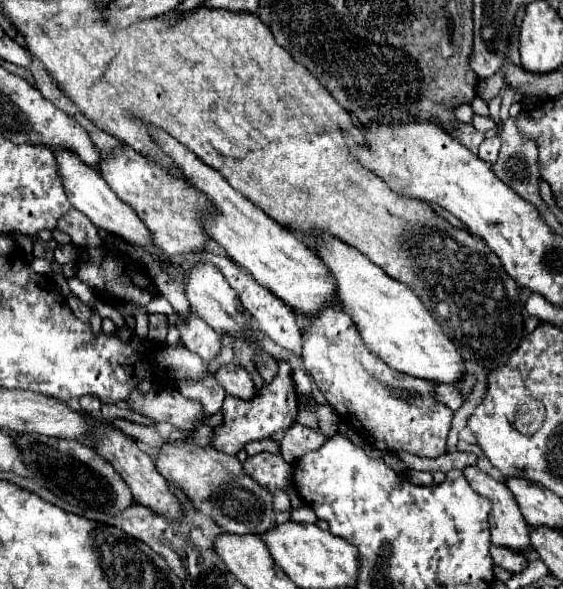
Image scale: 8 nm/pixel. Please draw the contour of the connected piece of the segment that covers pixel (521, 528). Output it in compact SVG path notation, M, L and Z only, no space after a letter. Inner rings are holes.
M466 466L462 472L472 490L492 502L492 510L488 514L492 544L526 552L530 548L530 526L522 518L512 492L502 482L482 472L478 466Z

